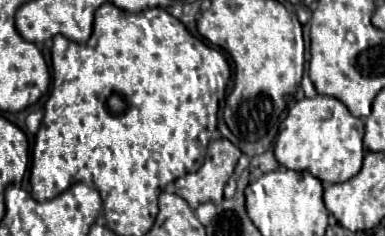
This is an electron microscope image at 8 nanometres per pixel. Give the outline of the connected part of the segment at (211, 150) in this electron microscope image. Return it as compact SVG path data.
M211 141L201 169L177 179L175 193L181 195L191 209L197 209L201 203L219 203L223 199L223 187L233 175L239 157L241 151L231 141Z

